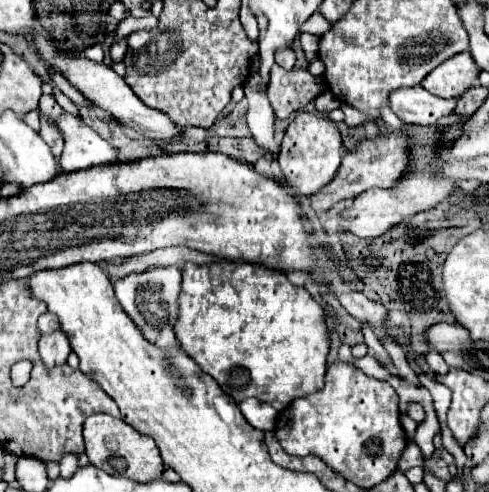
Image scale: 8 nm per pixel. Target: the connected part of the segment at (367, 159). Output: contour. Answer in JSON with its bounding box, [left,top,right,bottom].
[312,132,408,214]

